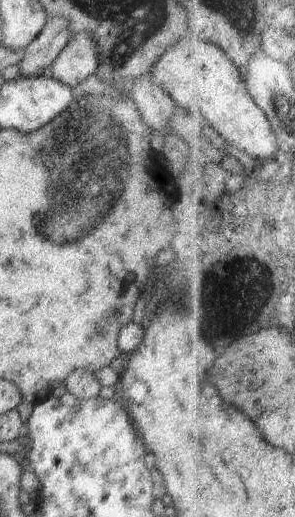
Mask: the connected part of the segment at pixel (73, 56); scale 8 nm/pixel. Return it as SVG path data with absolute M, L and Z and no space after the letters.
M89 32L75 34L52 63L52 76L76 87L89 75L99 72L99 52Z

